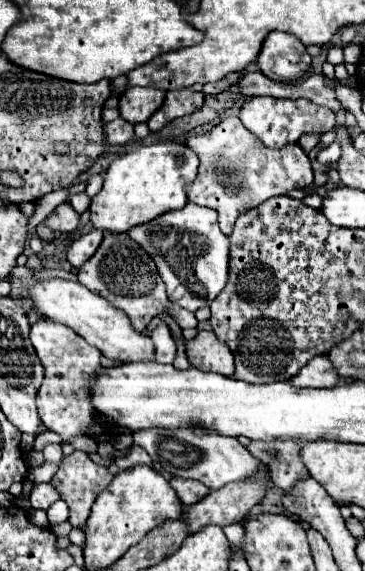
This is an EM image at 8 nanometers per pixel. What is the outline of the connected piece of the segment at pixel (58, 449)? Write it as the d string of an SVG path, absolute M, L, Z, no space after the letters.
M48 443L42 451L44 455L44 461L46 463L54 463L54 465L60 465L62 459L64 459L64 453L62 453L62 445L56 445L56 443Z

